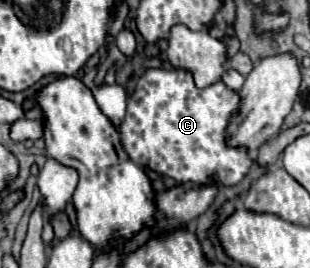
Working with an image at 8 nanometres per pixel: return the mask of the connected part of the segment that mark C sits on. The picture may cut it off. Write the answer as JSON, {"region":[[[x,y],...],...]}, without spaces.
{"region":[[[149,69],[137,81],[137,89],[127,101],[127,115],[125,121],[121,123],[121,143],[133,163],[149,167],[155,173],[169,175],[179,183],[187,181],[207,183],[209,179],[215,177],[223,187],[235,185],[247,175],[253,163],[243,147],[235,149],[225,145],[225,127],[229,123],[231,113],[235,113],[237,109],[239,109],[239,95],[229,91],[223,83],[215,83],[207,89],[197,89],[191,73],[183,69]]]}

